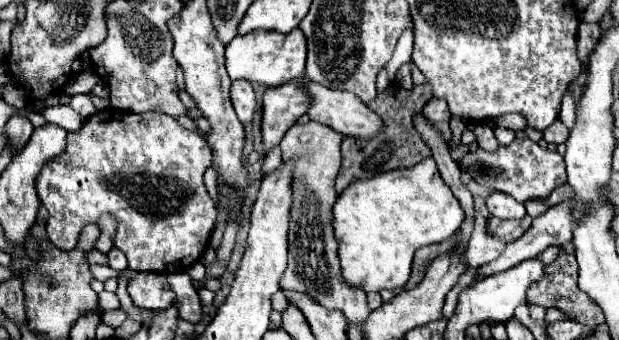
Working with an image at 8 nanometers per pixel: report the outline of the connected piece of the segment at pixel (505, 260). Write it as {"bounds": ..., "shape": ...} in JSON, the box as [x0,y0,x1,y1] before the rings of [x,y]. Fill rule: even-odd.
{"bounds":[476,202,574,280],"shape":[[[560,202],[560,204],[552,206],[552,208],[548,208],[548,210],[546,210],[544,214],[540,214],[538,218],[534,218],[530,230],[528,230],[520,240],[510,242],[498,260],[494,260],[494,262],[484,264],[482,268],[478,268],[476,280],[484,278],[484,276],[490,276],[490,274],[496,274],[496,272],[510,270],[512,266],[524,262],[524,260],[528,260],[528,258],[536,258],[536,256],[540,256],[548,246],[554,246],[554,244],[560,246],[560,244],[564,244],[564,242],[570,242],[570,240],[572,240],[572,224],[574,224],[572,214],[570,214],[570,208],[572,208],[570,202]]]}

